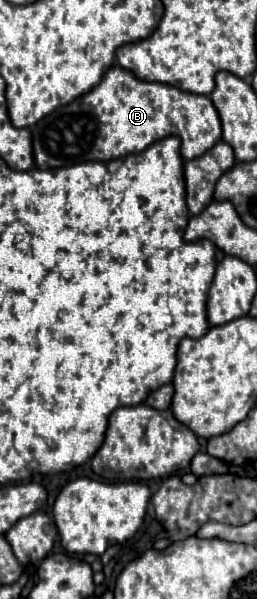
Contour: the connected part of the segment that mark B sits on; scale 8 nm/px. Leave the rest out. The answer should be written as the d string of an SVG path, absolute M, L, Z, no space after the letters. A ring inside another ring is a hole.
M112 66L100 84L96 84L88 94L76 98L74 102L56 108L54 114L50 112L46 118L42 118L38 124L30 128L32 132L32 150L34 150L34 162L38 168L62 168L62 166L74 166L90 160L114 160L132 152L142 152L152 142L166 138L166 136L178 136L182 140L182 158L192 160L210 150L220 138L220 118L218 112L208 96L182 92L170 84L162 82L146 82L134 76L130 70L124 70L120 66Z

